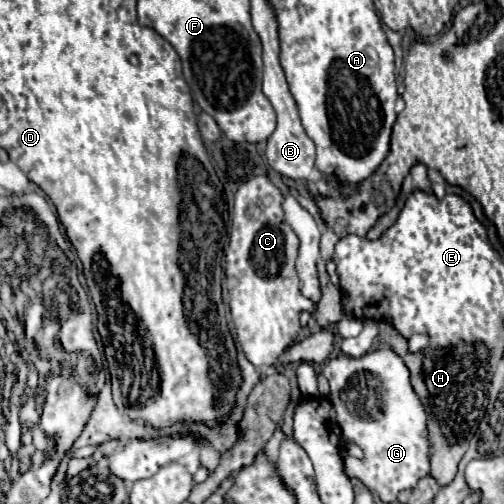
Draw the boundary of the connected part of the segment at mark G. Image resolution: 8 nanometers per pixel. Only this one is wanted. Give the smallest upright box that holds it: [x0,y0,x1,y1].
[322,347,428,503]

